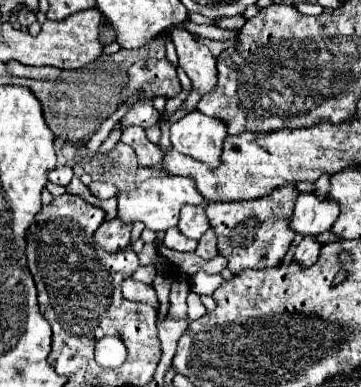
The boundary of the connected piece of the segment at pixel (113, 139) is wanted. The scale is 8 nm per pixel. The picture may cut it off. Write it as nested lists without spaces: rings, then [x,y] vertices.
[[[113,129],[110,132],[109,136],[106,138],[106,140],[101,144],[97,153],[99,154],[109,153],[119,142],[122,132],[123,132],[123,129],[120,129],[120,130]]]

